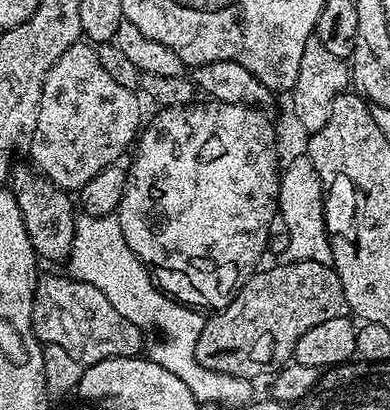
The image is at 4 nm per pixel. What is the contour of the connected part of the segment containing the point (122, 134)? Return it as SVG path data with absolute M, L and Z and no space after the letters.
M77 42L71 44L66 50L66 54L62 54L62 58L58 58L54 62L54 66L50 70L50 74L46 78L44 87L42 88L42 98L40 99L40 109L38 110L38 122L34 131L30 136L30 144L32 140L32 158L31 163L34 165L37 172L40 172L52 183L56 183L60 188L65 190L78 190L82 186L86 186L86 182L90 182L90 178L94 178L94 174L98 174L106 166L117 163L121 158L120 155L124 151L133 147L134 141L137 139L138 133L142 128L142 120L140 124L140 104L136 101L137 93L123 86L118 86L114 82L114 78L110 77L106 70L102 68L99 62L96 48L88 42Z

